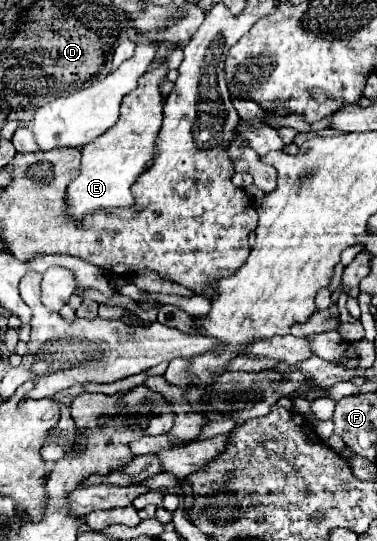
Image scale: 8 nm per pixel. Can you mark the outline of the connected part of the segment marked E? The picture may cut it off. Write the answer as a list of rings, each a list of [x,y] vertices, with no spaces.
[[[166,66],[148,70],[138,80],[138,88],[124,96],[120,108],[122,114],[116,126],[82,148],[80,174],[66,188],[66,214],[72,220],[84,220],[84,216],[94,210],[132,208],[136,204],[132,186],[154,158],[156,138],[162,124],[164,98],[160,96],[158,86],[166,76],[166,70]]]

